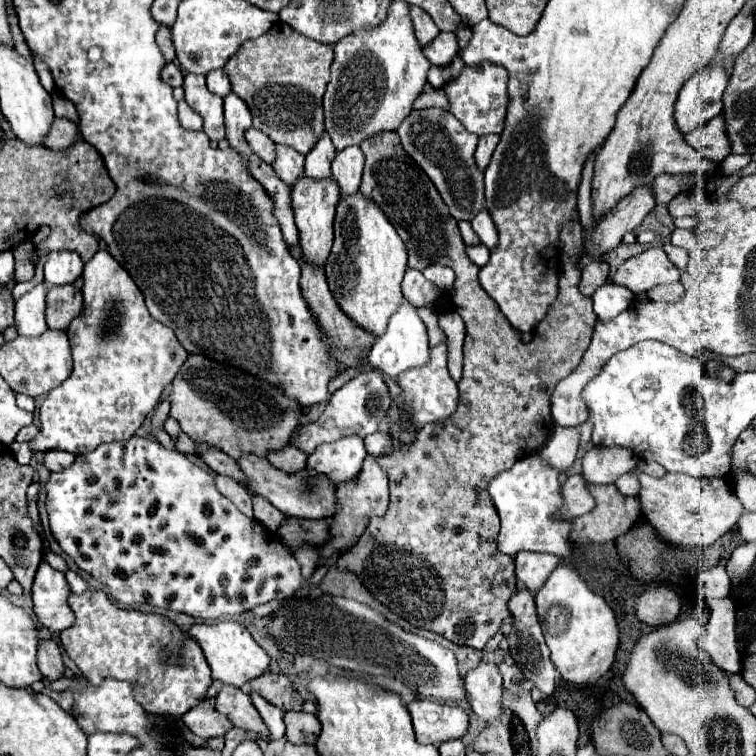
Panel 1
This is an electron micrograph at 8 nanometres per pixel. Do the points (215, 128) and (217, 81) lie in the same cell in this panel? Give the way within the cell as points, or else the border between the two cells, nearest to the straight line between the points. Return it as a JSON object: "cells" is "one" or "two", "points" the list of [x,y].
{"cells":"two","points":[[206,76],[207,87],[209,88],[209,91],[211,93],[215,93],[215,95],[224,98]]}

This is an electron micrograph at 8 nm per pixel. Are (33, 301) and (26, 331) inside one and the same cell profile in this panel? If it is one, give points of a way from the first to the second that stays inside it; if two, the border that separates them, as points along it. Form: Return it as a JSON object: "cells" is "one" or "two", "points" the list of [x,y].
{"cells":"one","points":[[31,316]]}

